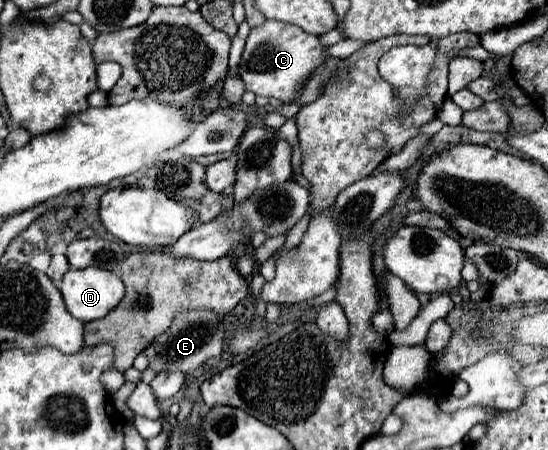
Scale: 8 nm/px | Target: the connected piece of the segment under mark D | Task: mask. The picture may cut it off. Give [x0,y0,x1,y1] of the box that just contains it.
[59,268,125,322]

